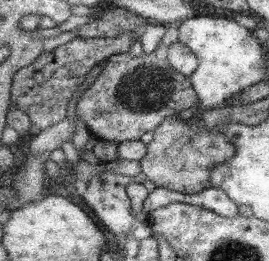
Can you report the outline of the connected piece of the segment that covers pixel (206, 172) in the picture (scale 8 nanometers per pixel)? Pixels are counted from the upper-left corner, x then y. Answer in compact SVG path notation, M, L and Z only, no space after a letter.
M179 113L165 119L155 129L147 150L147 156L141 160L146 179L156 187L185 194L200 194L212 188L213 171L237 154L237 146L225 133L213 129L191 129L189 120L182 120Z

